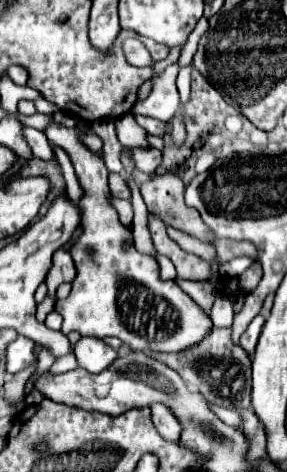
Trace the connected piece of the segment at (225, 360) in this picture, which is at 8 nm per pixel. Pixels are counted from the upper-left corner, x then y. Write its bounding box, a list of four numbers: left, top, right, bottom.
[152,328,252,408]

